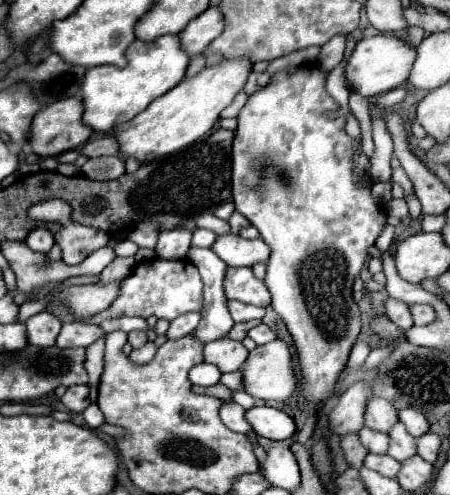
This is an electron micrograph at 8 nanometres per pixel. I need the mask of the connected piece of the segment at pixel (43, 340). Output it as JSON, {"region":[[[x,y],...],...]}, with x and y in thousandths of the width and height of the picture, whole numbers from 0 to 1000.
{"region":[[[93,628],[93,632],[71,636],[58,648],[67,697],[116,701],[124,693],[124,681],[133,673],[133,661],[138,661],[138,653],[124,640],[116,640],[116,632],[107,632],[107,628]]]}

